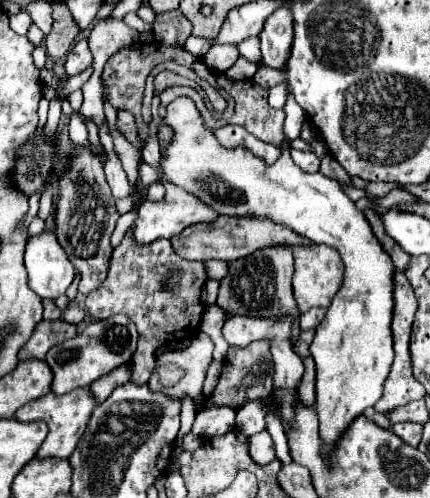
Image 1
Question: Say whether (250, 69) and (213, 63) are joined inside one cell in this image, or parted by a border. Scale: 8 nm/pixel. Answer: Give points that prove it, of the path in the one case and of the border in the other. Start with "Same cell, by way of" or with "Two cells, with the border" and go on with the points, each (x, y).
Two cells, with the border (223, 75), (223, 73), (225, 73), (228, 69), (234, 66), (235, 62), (241, 56)

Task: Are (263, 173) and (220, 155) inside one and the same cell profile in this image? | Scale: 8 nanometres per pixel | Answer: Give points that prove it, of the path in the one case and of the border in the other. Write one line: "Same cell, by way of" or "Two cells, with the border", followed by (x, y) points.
Same cell, by way of (241, 164)

